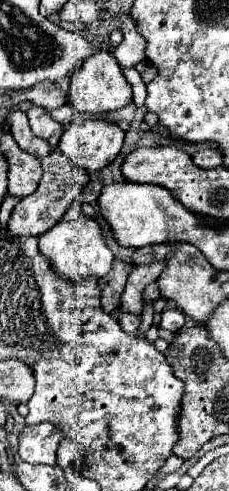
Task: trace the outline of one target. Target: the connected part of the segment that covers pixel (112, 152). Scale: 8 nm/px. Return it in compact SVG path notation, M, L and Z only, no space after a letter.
M89 119L65 127L59 149L85 171L107 167L121 151L125 131L105 119Z

